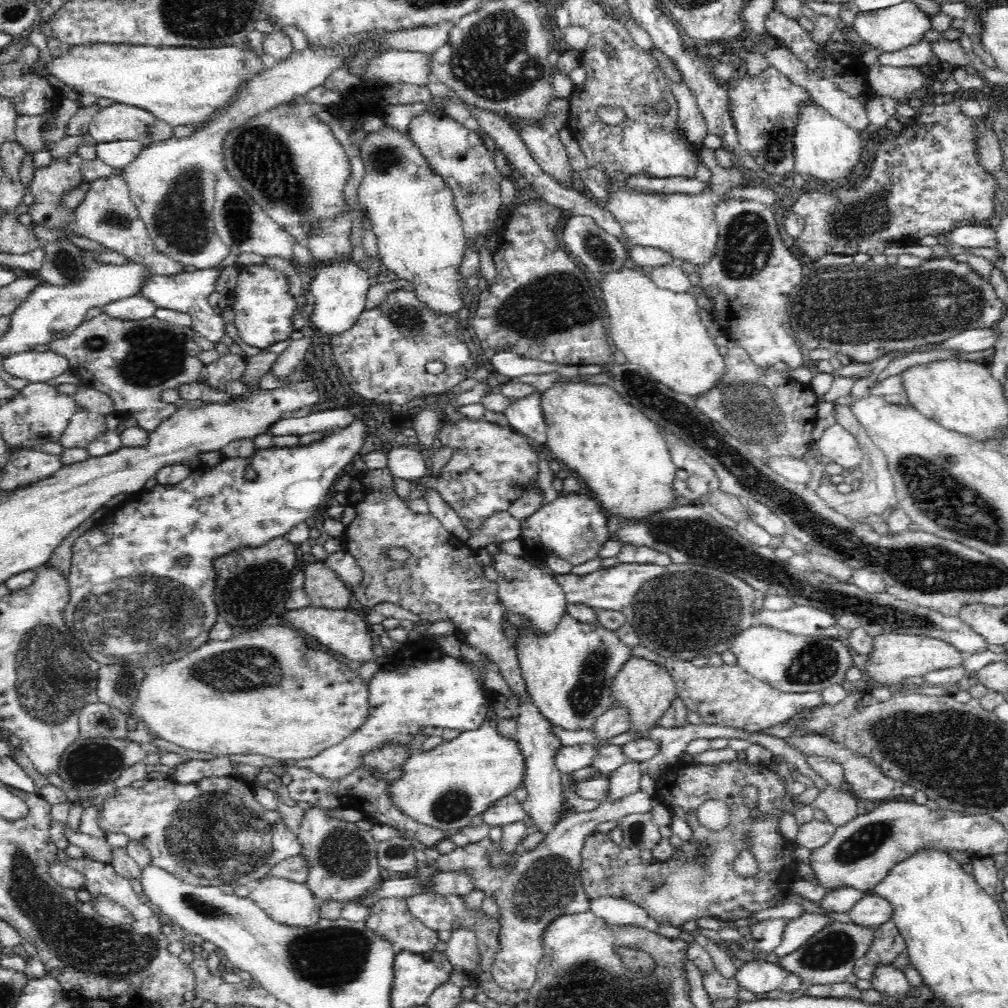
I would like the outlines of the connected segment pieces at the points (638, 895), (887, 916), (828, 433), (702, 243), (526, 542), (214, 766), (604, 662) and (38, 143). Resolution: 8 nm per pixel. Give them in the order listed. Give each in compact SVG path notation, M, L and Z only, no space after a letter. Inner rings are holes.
M738 758L718 764L693 763L693 766L670 770L664 776L664 790L660 788L660 800L668 806L671 812L688 823L692 829L690 840L681 843L666 857L652 857L652 860L642 860L633 847L624 844L616 844L608 833L594 832L586 837L581 850L581 883L589 899L611 896L620 900L628 901L646 911L648 917L652 918L658 925L681 927L690 922L698 921L700 918L714 918L722 921L736 921L750 918L757 912L766 908L778 907L782 898L790 894L791 884L796 880L796 859L792 856L792 842L780 833L780 822L786 814L795 816L804 805L798 800L790 789L790 784L777 774L768 770L765 765L748 764L746 760ZM749 785L756 788L755 805L762 811L774 812L772 820L764 822L752 822L747 815L747 807L744 805L744 786ZM708 802L723 802L727 806L726 824L718 830L710 828L698 818L698 810ZM748 850L751 852L759 866L759 876L743 878L736 874L733 869L734 859Z
M867 893L848 910L850 920L864 927L880 927L891 921L893 909L885 898Z
M832 424L815 442L822 455L845 468L861 466L863 453L856 438L840 424Z
M700 147L702 162L711 171L709 179L714 190L704 196L636 196L623 190L623 182L612 183L612 200L604 207L610 211L618 226L622 229L622 237L630 247L645 246L657 248L666 253L677 264L688 264L696 269L706 268L716 256L718 248L719 228L716 224L714 209L719 204L719 196L729 187L743 184L743 173L733 166L724 168L714 160L714 149Z
M584 492L559 493L554 500L544 504L535 514L521 521L521 541L525 553L535 559L545 559L548 555L564 558L574 565L580 565L598 556L600 546L610 538L606 516L599 510L594 498Z
M217 756L211 760L190 759L178 764L171 771L171 778L178 783L190 784L203 778L232 775L234 772L235 767L227 756Z
M510 609L505 610L505 625L513 633L512 641L527 684L527 691L542 714L554 725L568 730L590 728L593 720L610 708L610 685L631 658L631 648L619 639L616 631L605 628L598 620L576 619L570 615L568 609L561 612L558 622L555 622L550 630L538 629L528 615Z
M57 105L52 111L42 114L42 116L27 116L26 114L17 115L16 118L16 141L26 152L31 154L44 149L44 139L40 132L40 124L46 118L57 117Z

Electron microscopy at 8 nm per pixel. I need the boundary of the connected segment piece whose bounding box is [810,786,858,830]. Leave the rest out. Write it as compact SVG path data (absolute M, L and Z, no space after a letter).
M829 786L820 791L819 796L810 806L822 810L827 816L827 823L838 830L858 816L856 803L856 799L852 798L852 793L836 786Z

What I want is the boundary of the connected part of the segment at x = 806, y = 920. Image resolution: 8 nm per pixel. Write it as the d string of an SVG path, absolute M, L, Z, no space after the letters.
M805 912L799 918L789 921L782 930L780 945L773 951L771 958L780 961L803 946L818 930L824 928L828 917Z

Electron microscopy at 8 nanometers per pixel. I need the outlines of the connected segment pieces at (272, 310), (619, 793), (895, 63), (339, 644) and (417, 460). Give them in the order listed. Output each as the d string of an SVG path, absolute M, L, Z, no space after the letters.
M266 263L242 267L239 269L237 285L231 296L234 298L231 306L235 312L234 324L239 337L248 346L266 351L272 344L289 338L294 331L294 316L300 310L298 297L291 294L288 278L280 270Z
M629 760L608 778L610 780L610 799L614 800L627 794L632 794L636 789L646 786L642 761Z
M922 40L910 48L898 52L881 52L879 61L894 68L919 69L934 58L934 40Z
M306 608L306 610L298 610L298 612L287 612L286 618L290 624L296 629L303 630L307 636L316 638L318 644L327 650L338 652L344 662L354 662L360 666L366 666L370 662L375 662L377 659L374 655L374 642L370 637L369 623L364 621L358 613L349 611L348 608L334 610L326 608Z
M396 444L386 454L387 468L391 475L406 479L416 485L426 478L428 472L422 455L421 450L412 446Z

